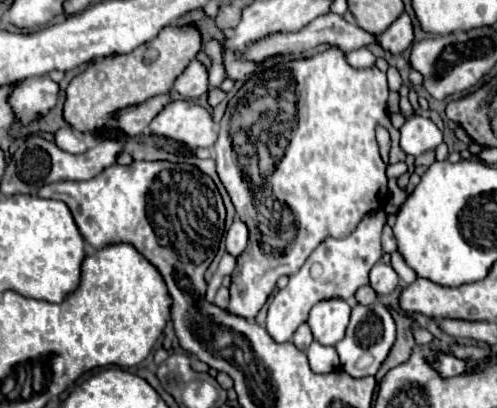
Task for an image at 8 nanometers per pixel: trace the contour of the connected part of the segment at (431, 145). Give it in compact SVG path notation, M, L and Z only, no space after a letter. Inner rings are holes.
M414 116L406 120L406 124L400 128L400 146L406 154L420 156L426 150L434 150L442 142L442 132L438 126L424 116Z

